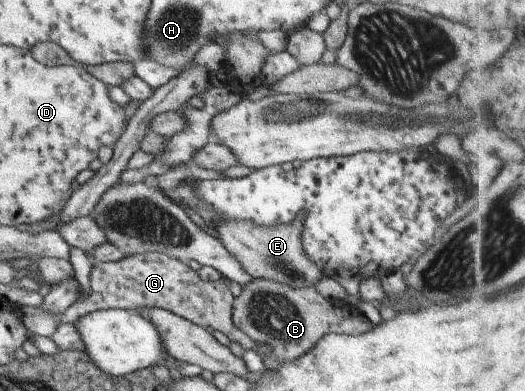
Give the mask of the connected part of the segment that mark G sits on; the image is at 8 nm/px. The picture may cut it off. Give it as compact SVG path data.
M148 251L142 254L131 254L114 262L94 263L90 268L88 279L91 286L88 296L74 301L62 314L42 312L32 306L19 306L24 326L32 334L50 338L58 324L74 324L74 320L78 320L80 316L88 312L104 309L136 311L138 308L146 310L156 306L205 330L211 328L212 331L222 332L228 340L236 342L242 350L252 350L252 352L258 350L255 342L232 324L233 298L228 289L228 282L223 278L215 281L203 280L187 265L186 261L180 261L162 252Z

